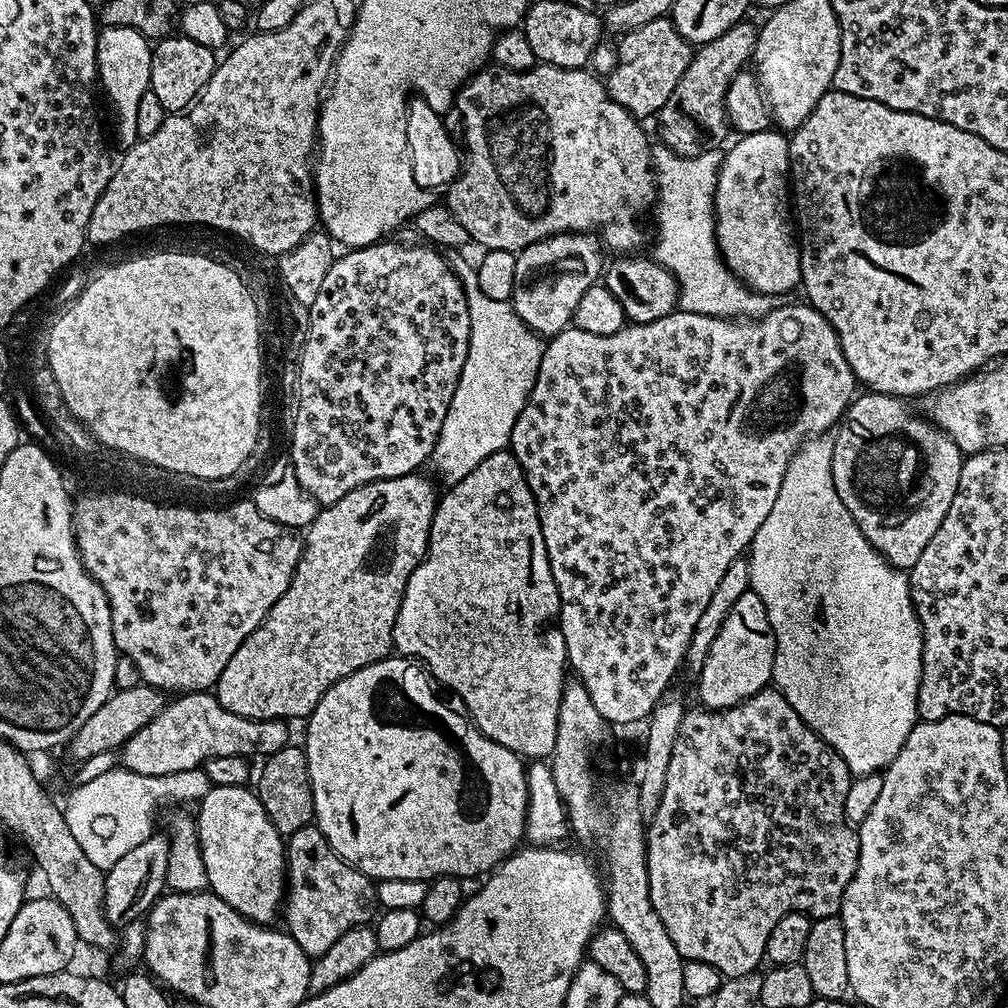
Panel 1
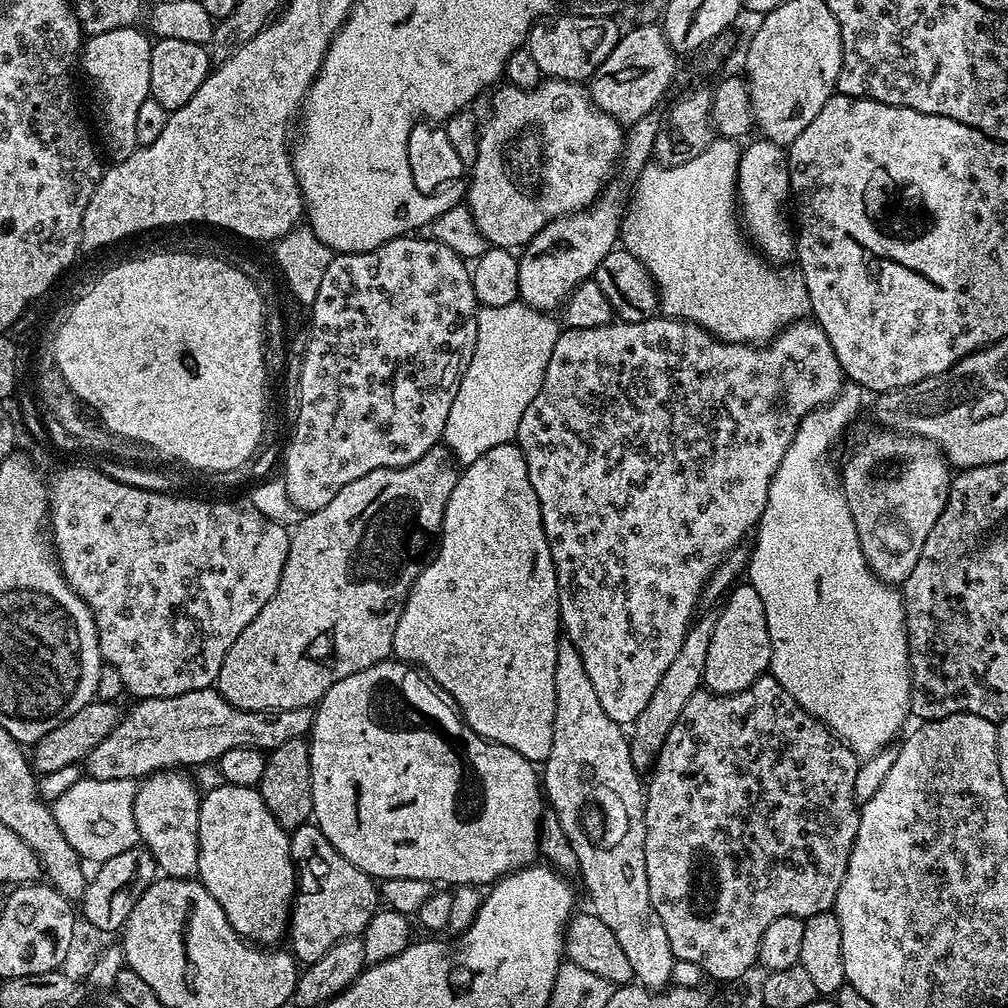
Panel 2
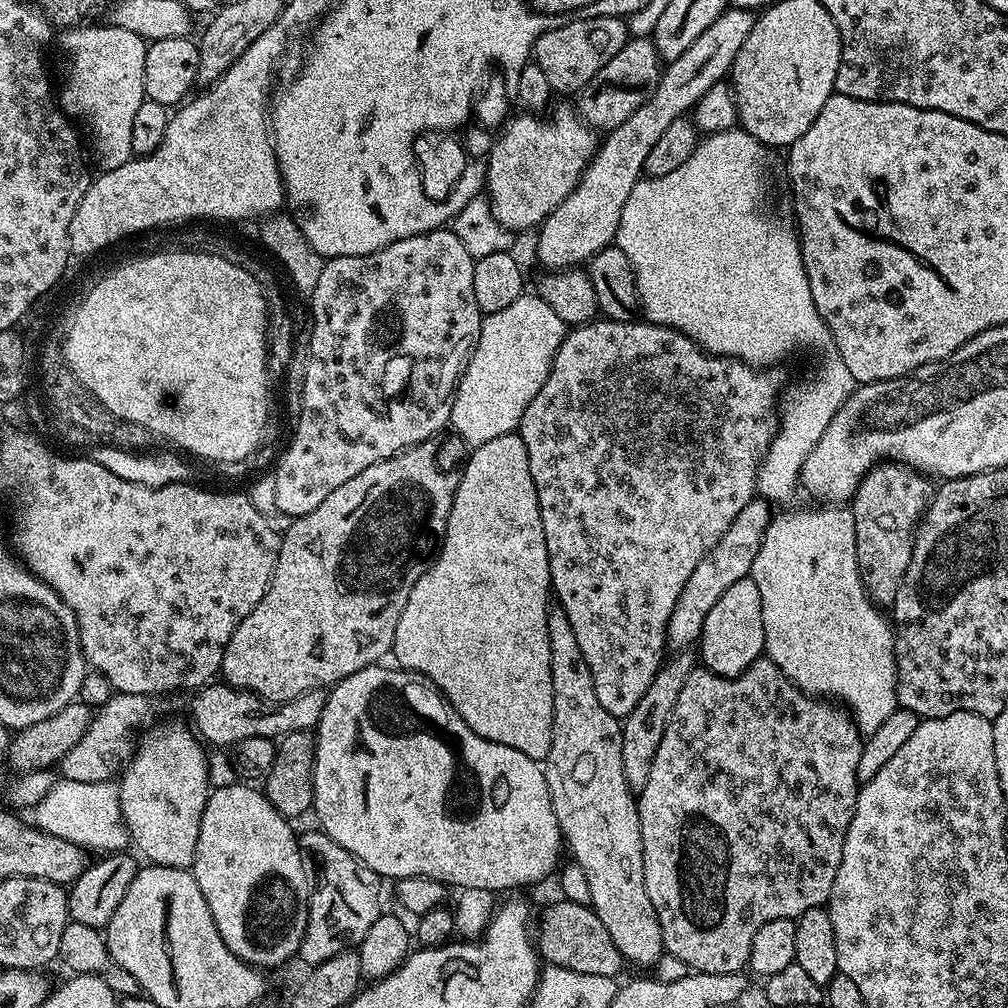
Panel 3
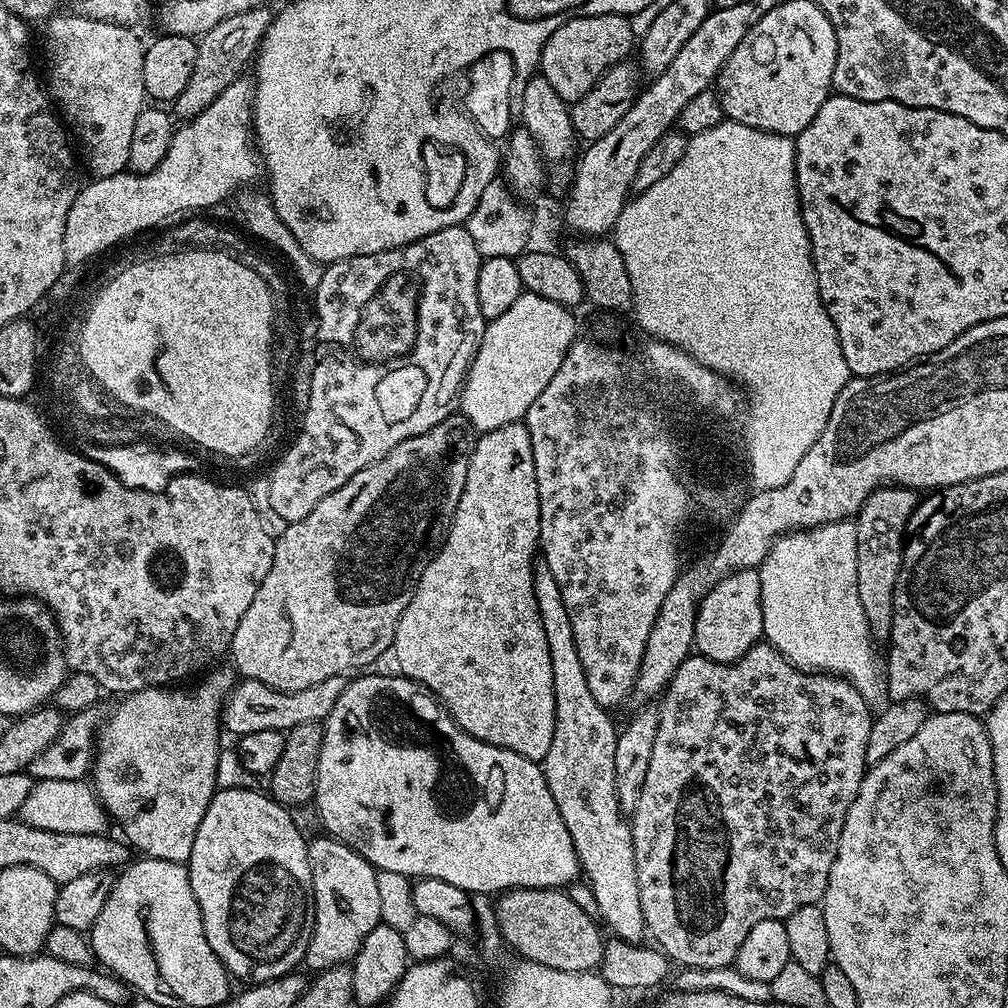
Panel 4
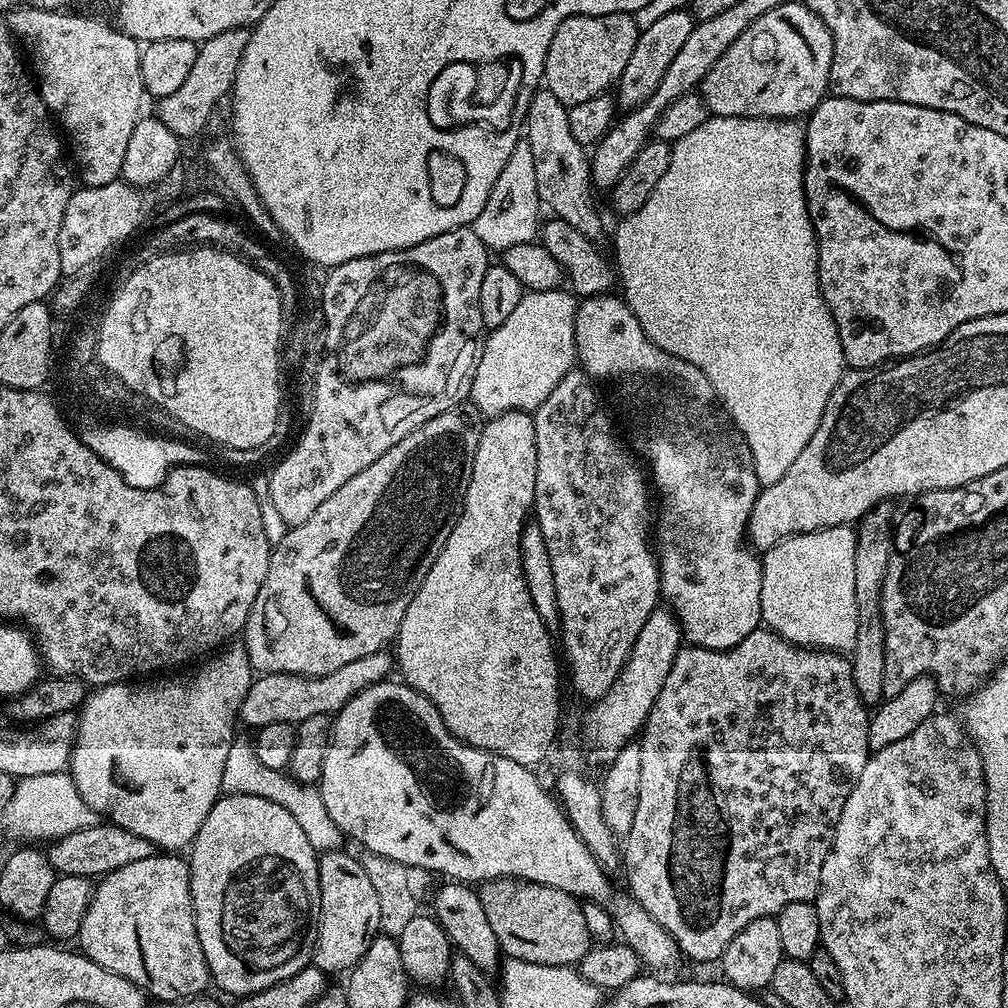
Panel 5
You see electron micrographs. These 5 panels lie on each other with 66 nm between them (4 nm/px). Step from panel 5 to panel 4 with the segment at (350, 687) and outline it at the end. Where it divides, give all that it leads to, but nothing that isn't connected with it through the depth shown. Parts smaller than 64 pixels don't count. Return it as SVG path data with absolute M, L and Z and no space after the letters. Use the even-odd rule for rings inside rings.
M335 676L326 678L326 682L318 682L318 686L310 686L306 690L279 692L257 680L241 679L224 702L223 727L227 731L229 728L234 734L233 737L239 738L254 734L254 730L284 732L294 726L302 726L302 722L323 722L327 720L330 710L334 710L334 702L338 702L345 683L344 676Z

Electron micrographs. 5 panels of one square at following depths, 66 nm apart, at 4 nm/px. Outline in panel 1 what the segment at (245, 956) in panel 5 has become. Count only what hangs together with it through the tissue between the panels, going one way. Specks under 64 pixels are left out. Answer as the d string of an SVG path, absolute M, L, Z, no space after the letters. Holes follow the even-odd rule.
M239 784L238 786L213 786L204 799L199 801L200 813L195 813L194 819L202 862L206 862L206 878L208 888L226 902L238 914L252 920L255 924L271 925L272 920L281 915L282 905L286 899L286 840L280 831L270 822L266 810L262 810L262 802L256 797L251 787Z

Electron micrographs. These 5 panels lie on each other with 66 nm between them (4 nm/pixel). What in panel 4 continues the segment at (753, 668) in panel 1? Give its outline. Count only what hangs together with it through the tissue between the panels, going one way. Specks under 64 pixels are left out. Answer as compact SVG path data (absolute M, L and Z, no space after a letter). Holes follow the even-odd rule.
M747 568L724 576L698 602L694 626L694 648L697 653L719 664L734 664L756 644L761 643L763 610L757 569Z

